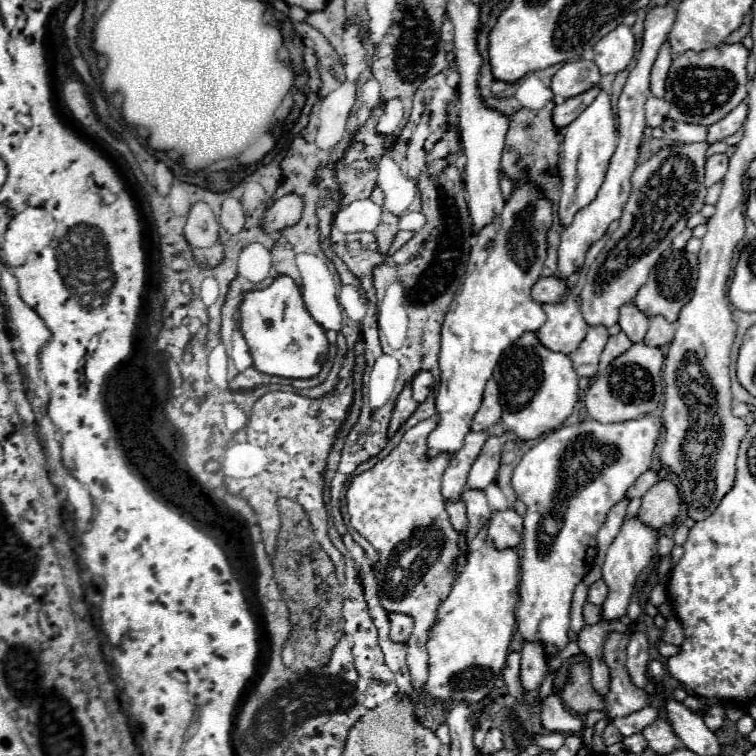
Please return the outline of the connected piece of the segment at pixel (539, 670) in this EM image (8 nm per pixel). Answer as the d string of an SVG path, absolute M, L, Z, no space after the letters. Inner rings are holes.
M524 644L522 646L522 664L520 664L520 682L524 692L538 690L544 682L546 668L550 660L544 660L544 648L540 644Z

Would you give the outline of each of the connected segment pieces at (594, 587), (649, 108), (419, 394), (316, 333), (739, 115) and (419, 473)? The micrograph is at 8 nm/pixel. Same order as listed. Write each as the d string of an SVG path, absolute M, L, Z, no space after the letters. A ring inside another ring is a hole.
M596 580L588 586L588 602L600 606L604 602L604 596L608 596L608 588L604 588L604 582L602 580Z
M648 96L648 102L646 102L646 128L650 128L650 130L660 128L662 122L666 120L666 114L668 114L668 102L660 100L660 98L654 98L654 96Z
M418 372L412 380L412 394L416 402L424 402L434 386L434 378L430 372Z
M280 274L268 288L244 292L238 312L240 330L258 372L282 378L312 378L320 372L326 360L328 340L324 328L304 308L302 292L290 276Z
M742 102L742 104L738 104L726 118L722 118L722 120L718 120L716 124L708 126L706 142L708 142L708 144L714 144L714 142L720 142L720 140L724 140L726 136L734 134L734 132L744 124L746 112L748 112L748 106Z
M422 420L414 428L406 430L400 444L376 466L370 470L354 476L346 490L346 512L350 518L350 524L376 548L380 554L380 560L376 564L376 582L380 592L380 604L386 612L402 612L408 614L414 620L414 630L410 636L410 650L408 650L408 668L412 674L412 686L416 694L424 694L422 684L428 676L428 652L426 652L426 640L428 632L432 628L432 620L436 618L436 608L444 596L448 596L454 580L460 574L460 568L454 564L458 560L460 546L458 546L458 532L452 528L448 514L446 514L446 502L440 494L440 480L442 474L450 462L446 454L436 456L434 460L426 458L426 438L436 426L434 420Z

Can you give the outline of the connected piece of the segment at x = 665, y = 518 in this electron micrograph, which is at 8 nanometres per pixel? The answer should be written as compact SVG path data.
M660 480L642 496L642 506L636 518L654 530L660 530L662 526L674 522L678 510L680 510L678 488L670 480Z

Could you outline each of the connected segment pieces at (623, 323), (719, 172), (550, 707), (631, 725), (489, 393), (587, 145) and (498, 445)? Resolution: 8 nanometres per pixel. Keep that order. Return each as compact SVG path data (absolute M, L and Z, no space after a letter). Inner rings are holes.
M624 306L620 308L620 320L618 320L622 332L636 344L636 342L642 342L646 330L648 330L648 324L650 320L636 308L636 306Z
M712 154L706 158L706 176L704 184L710 188L712 184L720 182L728 172L728 156L726 154Z
M550 694L544 704L542 704L542 726L548 730L548 732L562 732L562 734L568 734L568 732L582 732L582 722L578 716L570 714L568 710L564 710L562 706L562 700L558 694Z
M646 706L630 716L624 716L624 718L616 718L612 724L618 728L618 732L622 736L630 736L630 734L636 734L636 732L642 732L648 724L652 724L652 720L658 718L658 710Z
M494 378L488 380L482 396L482 404L472 420L474 432L484 432L500 420L500 404L498 404L498 384Z
M600 88L594 102L570 126L566 126L566 134L562 142L564 160L558 166L562 174L560 204L558 204L558 216L562 226L568 226L574 214L580 208L584 208L584 204L590 204L596 198L596 192L604 180L604 172L608 168L608 160L614 148L616 148L616 126L614 126L610 94L604 88Z
M488 436L480 456L472 464L472 470L468 474L468 486L470 488L486 488L498 474L500 468L500 456L502 456L504 438L502 436Z

